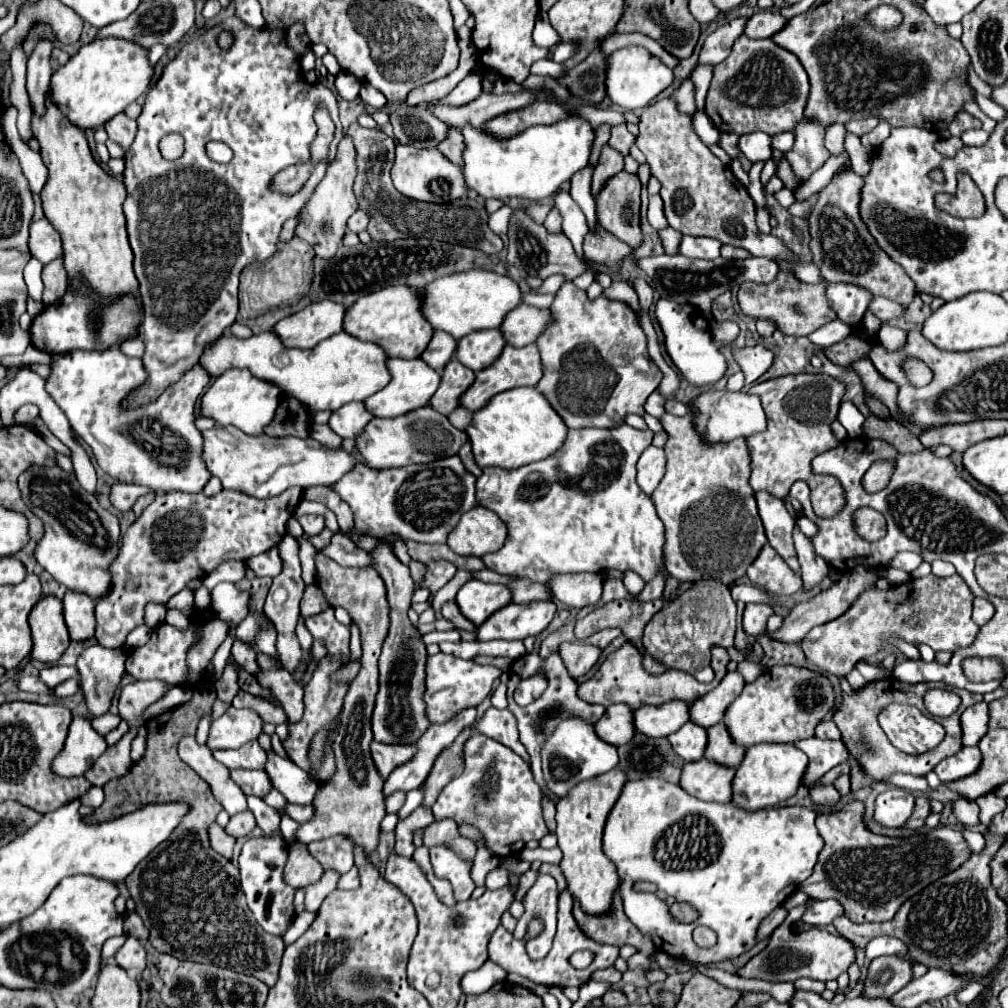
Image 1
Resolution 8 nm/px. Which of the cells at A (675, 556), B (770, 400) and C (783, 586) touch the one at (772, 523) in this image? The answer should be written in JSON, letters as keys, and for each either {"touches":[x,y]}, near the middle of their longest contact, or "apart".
{"A":{"touches":[760,518]},"B":{"touches":[771,493]},"C":{"touches":[782,558]}}

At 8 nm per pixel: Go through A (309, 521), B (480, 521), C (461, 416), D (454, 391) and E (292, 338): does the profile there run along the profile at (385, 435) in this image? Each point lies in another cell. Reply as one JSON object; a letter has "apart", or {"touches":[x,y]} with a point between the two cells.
{"A":"apart","B":"apart","C":{"touches":[453,425]},"D":{"touches":[436,410]},"E":"apart"}

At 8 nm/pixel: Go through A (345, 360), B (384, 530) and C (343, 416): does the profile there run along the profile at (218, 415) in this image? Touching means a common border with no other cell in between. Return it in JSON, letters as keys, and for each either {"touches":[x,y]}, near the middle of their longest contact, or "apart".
{"A":{"touches":[252,375]},"B":"apart","C":"apart"}

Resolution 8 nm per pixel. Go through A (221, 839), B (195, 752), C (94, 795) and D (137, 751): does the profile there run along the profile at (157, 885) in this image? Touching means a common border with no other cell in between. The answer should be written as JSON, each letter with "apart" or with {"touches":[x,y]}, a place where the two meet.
{"A":{"touches":[212,847]},"B":{"touches":[196,772]},"C":{"touches":[103,798]},"D":{"touches":[145,744]}}

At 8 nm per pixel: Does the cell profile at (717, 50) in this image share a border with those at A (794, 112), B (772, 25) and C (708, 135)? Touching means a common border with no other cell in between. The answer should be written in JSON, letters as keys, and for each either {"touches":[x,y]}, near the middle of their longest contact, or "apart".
{"A":{"touches":[730,50]},"B":{"touches":[743,26]},"C":"apart"}

